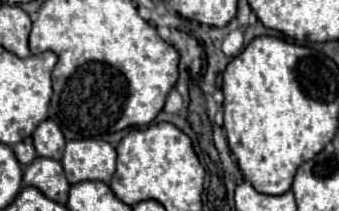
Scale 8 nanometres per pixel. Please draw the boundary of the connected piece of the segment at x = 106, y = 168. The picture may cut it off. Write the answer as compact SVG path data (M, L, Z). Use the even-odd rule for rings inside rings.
M81 139L69 141L61 159L67 181L103 181L109 183L115 173L115 149L105 141Z

